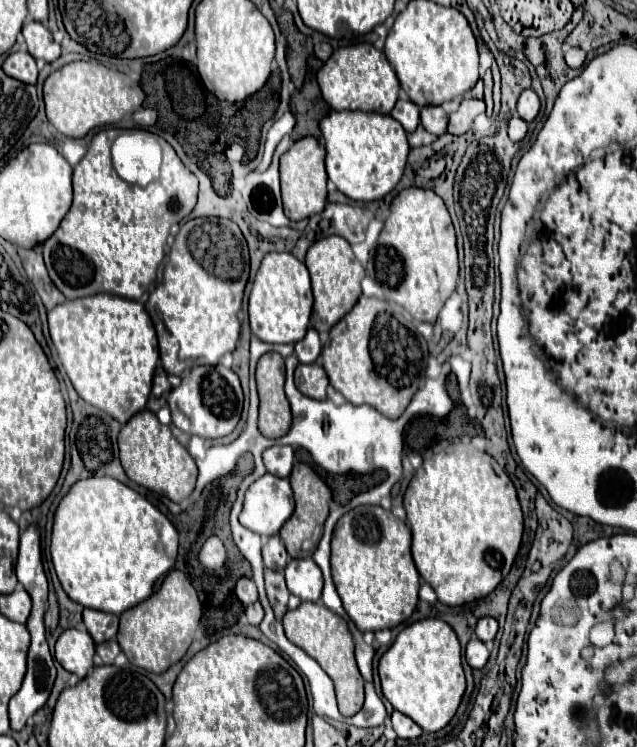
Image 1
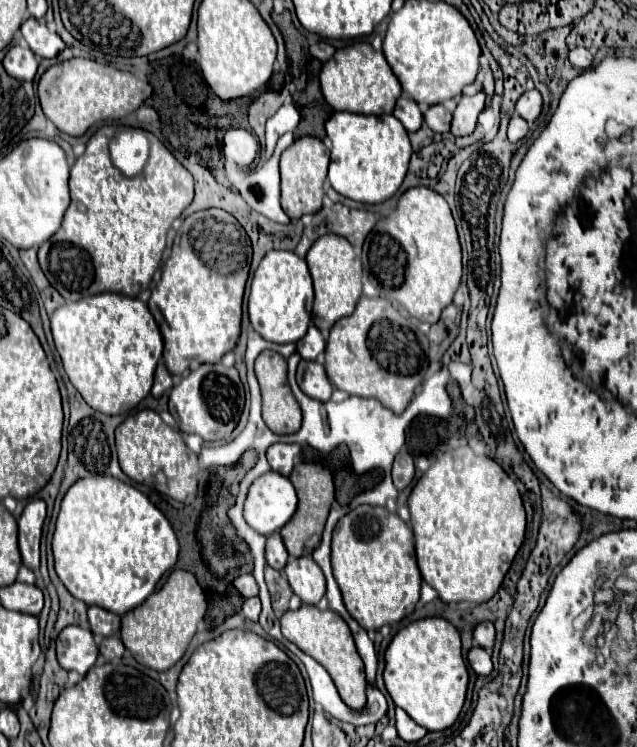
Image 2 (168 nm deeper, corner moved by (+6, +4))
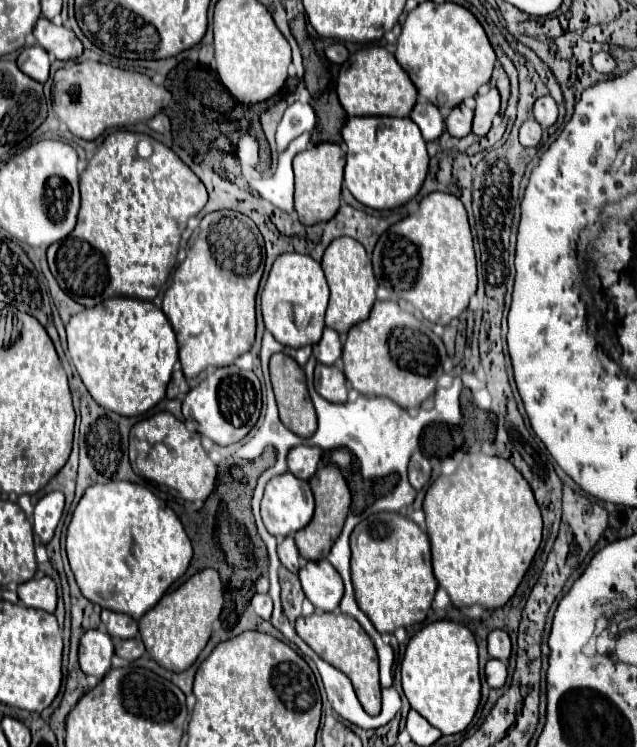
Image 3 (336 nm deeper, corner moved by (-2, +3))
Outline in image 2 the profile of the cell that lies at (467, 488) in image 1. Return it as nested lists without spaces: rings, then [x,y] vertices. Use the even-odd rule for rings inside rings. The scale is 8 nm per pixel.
[[[460,446],[444,452],[416,482],[408,496],[410,526],[414,532],[416,560],[424,582],[428,582],[444,602],[486,602],[500,588],[526,532],[526,512],[516,484],[488,456]]]

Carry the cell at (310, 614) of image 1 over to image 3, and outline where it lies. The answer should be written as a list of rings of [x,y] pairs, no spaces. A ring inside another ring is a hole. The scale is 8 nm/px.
[[[314,613],[310,617],[296,619],[296,633],[330,665],[346,673],[356,689],[356,695],[368,715],[380,713],[380,679],[378,679],[378,655],[372,639],[362,625],[344,613]]]

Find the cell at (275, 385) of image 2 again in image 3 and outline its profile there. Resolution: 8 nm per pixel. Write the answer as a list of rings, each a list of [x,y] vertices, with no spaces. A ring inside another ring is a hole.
[[[276,353],[270,359],[270,377],[282,423],[298,437],[312,437],[316,431],[316,411],[306,389],[304,369],[288,355]]]

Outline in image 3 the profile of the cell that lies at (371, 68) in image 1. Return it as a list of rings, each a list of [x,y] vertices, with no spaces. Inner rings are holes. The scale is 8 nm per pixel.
[[[380,45],[360,49],[354,55],[350,55],[350,59],[340,67],[336,91],[344,111],[350,117],[364,117],[364,115],[408,117],[418,97],[418,91],[410,81],[408,73],[398,65],[396,57]]]

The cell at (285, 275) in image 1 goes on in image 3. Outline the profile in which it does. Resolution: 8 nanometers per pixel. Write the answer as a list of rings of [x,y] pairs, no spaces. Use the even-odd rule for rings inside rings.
[[[300,253],[280,255],[270,269],[262,291],[262,315],[266,329],[274,335],[274,339],[288,347],[298,349],[304,345],[316,345],[322,339],[328,293],[328,283],[318,261]]]

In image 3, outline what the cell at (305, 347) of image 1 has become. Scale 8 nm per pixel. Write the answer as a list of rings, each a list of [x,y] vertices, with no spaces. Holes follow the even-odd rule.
[[[324,329],[324,335],[320,339],[320,343],[314,345],[314,357],[324,363],[324,365],[334,365],[336,359],[340,359],[342,355],[342,343],[336,331],[332,329]]]

